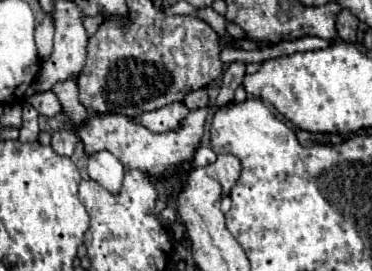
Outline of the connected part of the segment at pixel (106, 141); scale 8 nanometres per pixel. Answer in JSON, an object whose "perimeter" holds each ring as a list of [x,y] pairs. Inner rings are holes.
{"perimeter":[[[75,79],[53,85],[53,93],[59,97],[59,101],[63,105],[63,111],[69,111],[71,121],[77,125],[87,155],[93,155],[93,153],[99,153],[99,151],[105,149],[105,151],[113,153],[127,169],[143,169],[151,175],[163,173],[163,171],[171,169],[175,163],[185,163],[185,161],[193,159],[193,153],[199,147],[197,145],[199,143],[198,138],[203,136],[208,113],[207,108],[191,111],[187,115],[187,119],[183,121],[181,129],[157,135],[157,133],[151,133],[145,127],[137,125],[135,119],[131,119],[131,117],[123,117],[123,115],[105,115],[105,117],[87,115],[85,107],[77,99],[77,81]]]}

